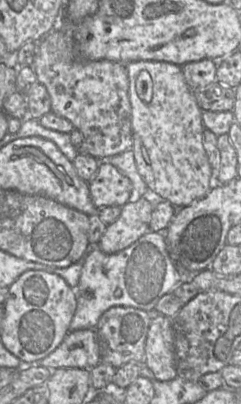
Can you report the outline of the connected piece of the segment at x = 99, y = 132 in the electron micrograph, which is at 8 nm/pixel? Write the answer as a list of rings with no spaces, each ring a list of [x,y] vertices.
[[[62,17],[59,24],[37,42],[32,66],[38,82],[46,87],[50,95],[51,111],[55,115],[69,120],[74,128],[82,133],[83,143],[77,150],[79,154],[90,155],[98,160],[107,160],[132,148],[129,79],[125,64],[109,60],[87,61],[81,58],[71,34],[70,25]]]

